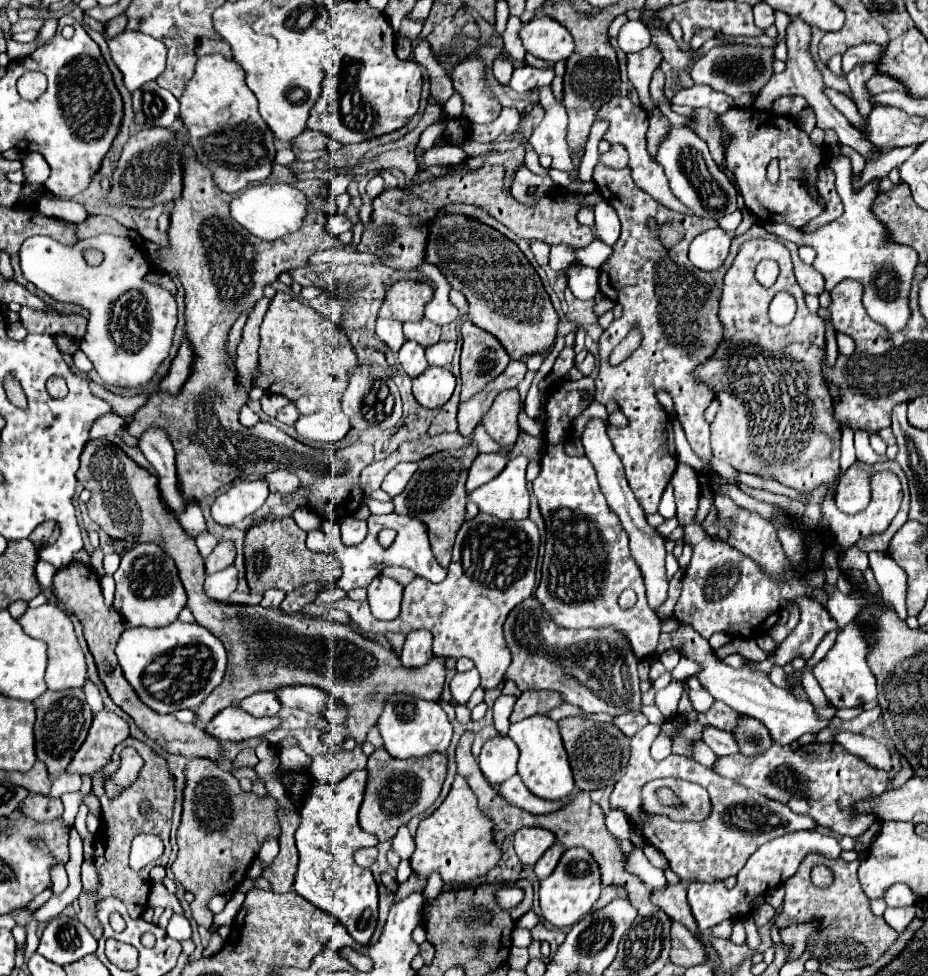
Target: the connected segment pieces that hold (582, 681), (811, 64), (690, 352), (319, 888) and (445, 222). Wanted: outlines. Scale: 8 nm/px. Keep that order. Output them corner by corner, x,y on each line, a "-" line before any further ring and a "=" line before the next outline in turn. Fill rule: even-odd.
536,596
526,598
522,604
514,606
514,610
508,614
504,624
504,638
508,642
508,648
512,652
512,664
506,670
504,680
516,682
516,686
524,690
552,690
562,696
564,702
580,706
584,712
590,714
624,714
628,712
628,706
632,710
640,708
640,680
638,680
638,658
634,656
630,642
622,632
614,632
612,628
584,628
584,630
572,630
562,628
550,620
550,614
542,608
542,604
536,600
=
792,18
792,24
788,28
788,40
786,40
786,46
788,46
788,56
790,60
786,62
786,70
782,74
774,74
770,78
770,82
766,84
766,88
758,94
758,100
756,100
756,110
772,110
772,104
782,98
782,96
804,96
808,100
808,104
816,110
816,116
818,116
818,126
822,130
826,128
834,128
838,138
840,138
840,144
844,146
850,146
854,148
856,152
860,152
862,156
866,156
868,160
874,160
878,158
878,154
872,152
872,144
868,140
862,138
860,132
856,132
856,128
852,128
852,124
848,120
844,120
844,116
840,112
836,112
836,108
832,108
830,100
826,98
824,94
824,82
822,82
822,72
818,70
812,54
810,54
810,26
798,18
=
604,164
594,166
592,180
606,202
618,212
622,222
622,234
612,248
612,256
600,266
600,294
618,304
622,304
624,312
616,318
610,328
600,336
598,342
598,378
596,378
596,394
594,398
600,402
616,400
624,416
628,418
626,428
608,426
608,436
614,444
616,454
620,456
626,468
626,480
644,508
644,512
658,512
658,502
662,492
669,484
674,468
676,468
676,452
670,440
672,424
658,404
654,390
666,390
674,400
676,418
686,430
686,438
708,466
710,452
710,426
704,420
704,410
712,402
714,394
704,384
698,384
692,376
694,368
708,360
718,342
724,338
722,324
718,320
718,304
722,294
722,278
726,270
732,266
734,256
744,240
750,238
768,238
768,232
762,226
752,226
748,232
732,238
730,258
726,264
714,272
702,272
688,260
688,246
694,236
718,227
714,219
686,216
686,238
674,248
664,248
658,240
658,230
650,230
648,220
656,220
658,226
668,222
674,212
654,202
652,196
642,192
634,180
630,178
630,168
614,170
-
638,324
642,332
642,344
634,350
634,354
624,360
620,366
610,366
608,356
618,342
=
354,770
350,776
346,776
338,784
318,784
310,788
310,796
306,796
306,804
300,810
300,826
296,830
296,846
300,852
300,864
296,872
294,890
306,898
316,908
332,914
338,918
338,922
348,930
348,934
358,944
368,944
370,936
374,934
376,920
378,920
378,888
374,882
374,876
370,868
360,868
354,862
354,852
364,846
376,846
376,836
366,834
358,824
358,808
364,800
364,788
366,788
366,770
=
444,214
430,226
426,260
438,266
452,288
466,296
472,324
496,336
512,360
550,352
556,338
558,314
538,272
512,240
466,216

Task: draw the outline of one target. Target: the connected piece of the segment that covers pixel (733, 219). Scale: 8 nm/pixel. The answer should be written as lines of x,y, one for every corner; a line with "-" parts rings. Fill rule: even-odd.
736,210
736,212
732,212
730,216
724,216
724,218
720,220
720,228
726,230
726,232
734,232
734,230
738,228
740,220
742,220
742,214
740,214
740,210

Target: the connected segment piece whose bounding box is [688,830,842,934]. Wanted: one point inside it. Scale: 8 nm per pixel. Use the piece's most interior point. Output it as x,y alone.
772,864

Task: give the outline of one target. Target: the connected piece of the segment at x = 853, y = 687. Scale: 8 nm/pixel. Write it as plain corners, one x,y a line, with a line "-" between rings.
850,622
844,628
844,632
838,634
836,644
828,650
824,660
814,668
814,676
830,706
838,710
840,708
860,708
862,704
876,700
876,678
866,664
868,650
870,650
868,630
864,630
856,622

